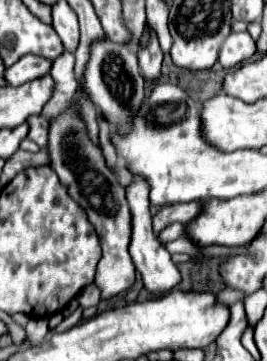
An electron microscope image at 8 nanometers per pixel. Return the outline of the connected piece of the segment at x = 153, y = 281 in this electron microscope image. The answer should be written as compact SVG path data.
M132 175L134 181L128 185L126 189L126 199L130 205L130 213L132 213L132 243L130 243L130 255L132 261L136 265L136 269L142 275L144 287L150 293L166 293L172 287L176 287L180 283L180 273L176 269L176 265L172 263L170 253L166 251L166 247L162 245L162 241L158 239L158 235L152 229L152 213L150 213L150 199L148 199L148 181L144 177Z

